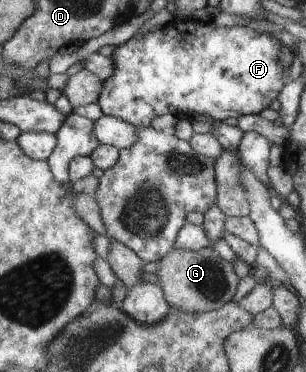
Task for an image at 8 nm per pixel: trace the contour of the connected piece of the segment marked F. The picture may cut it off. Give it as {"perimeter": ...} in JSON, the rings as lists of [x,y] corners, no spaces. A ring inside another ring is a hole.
{"perimeter":[[[174,18],[168,26],[157,28],[155,31],[145,35],[136,35],[121,45],[116,46],[111,59],[114,63],[115,71],[109,79],[103,81],[103,85],[97,100],[104,115],[116,117],[123,121],[132,123],[137,129],[150,126],[150,122],[161,114],[173,114],[178,118],[188,118],[188,114],[202,116],[212,119],[213,121],[222,122],[225,118],[239,119],[244,115],[259,115],[264,108],[268,108],[273,100],[282,99],[280,91],[290,81],[289,68],[285,68],[280,61],[283,44],[270,33],[255,30],[253,26],[216,26],[209,21],[198,21],[196,18]]]}

